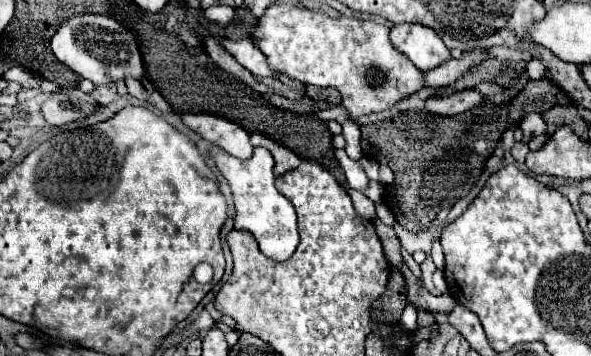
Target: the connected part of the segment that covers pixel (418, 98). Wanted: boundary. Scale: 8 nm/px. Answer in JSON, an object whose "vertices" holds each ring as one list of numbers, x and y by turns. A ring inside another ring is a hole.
{"vertices":[[522,73,522,74,523,77,522,79,520,78,518,83,520,85,521,82,520,89,518,89,519,88,518,84,516,84,512,88,506,89,495,83,485,83,485,82,479,84,474,88,471,88,471,90,478,90,478,92,481,92,486,96,489,95,495,96,498,93,508,93,510,97,514,97,516,95,516,98,514,98,514,100,510,102,510,106,502,106,502,108,498,108,498,110,494,110,494,108,488,108,488,106,478,106,478,108,472,108,470,112,464,112,464,114,460,114,460,116,454,116,454,118,440,118,440,116,432,116,432,114,426,114,426,112,420,112,420,110,424,108,425,102,430,97,430,94,434,92,434,88,427,87,400,100,400,102,396,102,396,104,394,104,392,108,388,108,388,110,384,110,384,112,380,112,380,114,376,114,376,116,368,116,368,118,364,118,364,120,362,120,362,152,364,152,364,156,366,156,366,158,372,158,372,160,376,160,376,162,380,162,380,164,388,164,388,166,392,168,392,172,394,172,394,182,392,182,392,186,386,186,386,198,388,198,388,200,384,200,384,202,386,202,386,204,390,206,390,210,394,212,394,216,396,216,396,220,398,220,398,222,400,222,400,224,402,224,402,226,404,226,406,230,410,230,410,232,420,232,422,228,426,228,426,226,428,226,428,224,430,224,430,222,432,222,432,220,434,220,434,218,438,216,438,212,440,212,440,210,442,210,444,206,448,206,448,204,454,204,456,200,460,200,460,198,464,198,464,196,466,196,466,194,468,194,468,192,472,190,472,186,476,184,476,180,478,180,478,176,482,174,482,170,484,170,484,164,486,164,486,160,488,160,488,158,492,156,492,152,494,152,494,148,498,146,498,140,500,140,500,136,502,136,502,147,504,149,504,157,502,163,503,166,515,163,511,155,511,149,515,144,514,132,515,129,518,127,518,125,510,126,510,122,520,122,520,120,522,120,522,118,524,118,524,116,526,116,528,112,540,112,540,114,542,114,542,112,546,112,548,108,552,108,552,106,556,106,556,104,560,104,560,106,566,106,566,104,572,104,572,100,570,100,570,98,568,98,568,96,566,96,566,94,562,92,562,88,558,88,558,86,556,86,556,84,554,84,554,82,550,80,550,78,542,78,542,80,529,80,526,73],[472,118,480,118,480,126,478,126,478,124,470,124,470,120,472,120],[466,124,470,124,470,126,468,126,468,130,470,130,470,132,468,132,468,138,466,138,466,144,468,144,468,146,466,146,466,148,462,148,460,144,462,144,462,132,466,130],[442,144,446,144,446,148,450,148,450,152,442,152]]}

